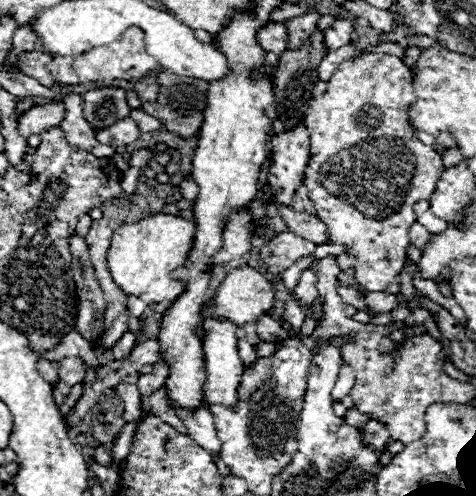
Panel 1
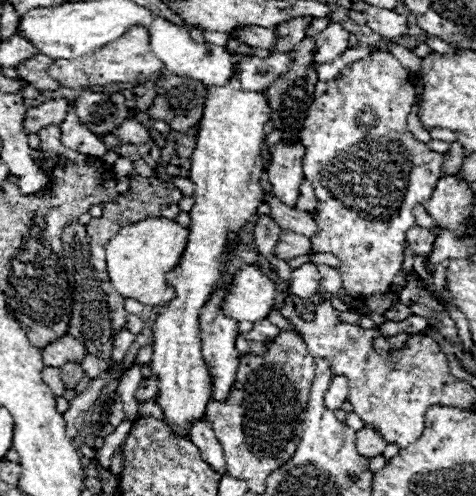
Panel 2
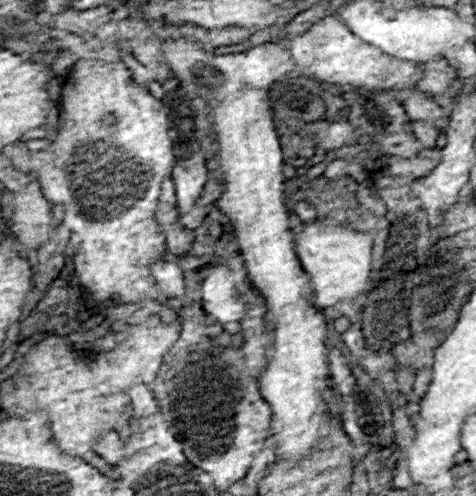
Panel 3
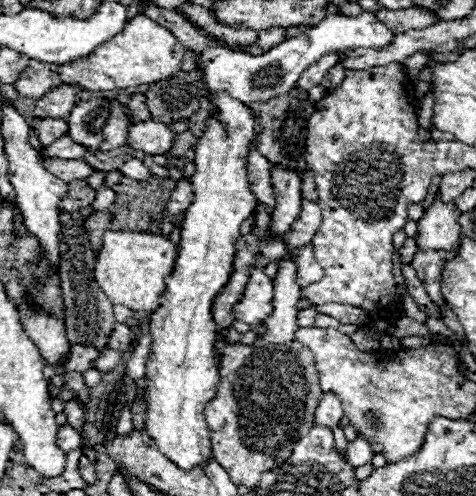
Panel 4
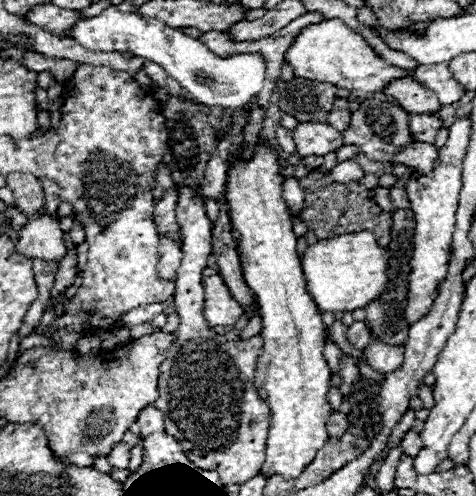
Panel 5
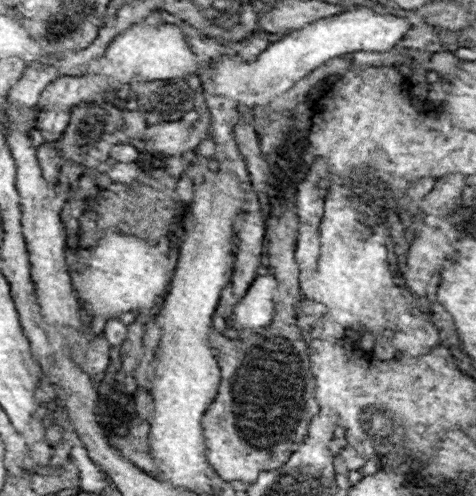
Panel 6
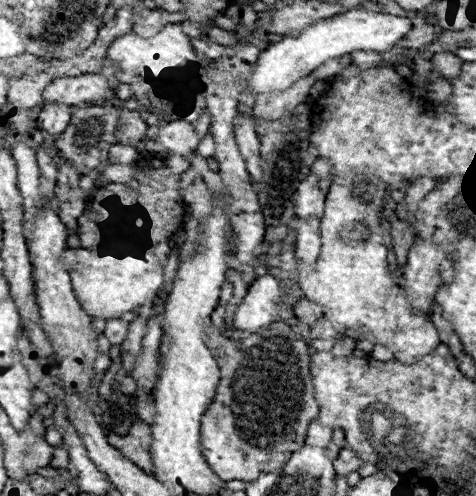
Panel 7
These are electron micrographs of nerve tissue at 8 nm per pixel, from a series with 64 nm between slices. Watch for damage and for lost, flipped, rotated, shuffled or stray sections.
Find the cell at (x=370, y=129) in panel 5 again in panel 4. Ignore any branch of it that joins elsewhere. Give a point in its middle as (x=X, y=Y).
(x=102, y=125)

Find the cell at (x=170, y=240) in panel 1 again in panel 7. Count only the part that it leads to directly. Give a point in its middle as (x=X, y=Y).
(x=115, y=279)

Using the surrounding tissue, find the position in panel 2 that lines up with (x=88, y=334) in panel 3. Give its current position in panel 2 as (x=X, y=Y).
(x=387, y=334)

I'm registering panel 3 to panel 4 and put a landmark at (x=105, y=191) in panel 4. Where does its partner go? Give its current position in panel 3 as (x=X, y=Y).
(x=370, y=191)

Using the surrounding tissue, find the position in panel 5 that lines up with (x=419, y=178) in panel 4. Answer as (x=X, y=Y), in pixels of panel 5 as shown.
(x=56, y=178)

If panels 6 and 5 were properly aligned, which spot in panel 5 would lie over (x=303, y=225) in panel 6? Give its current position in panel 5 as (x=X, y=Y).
(x=172, y=225)

